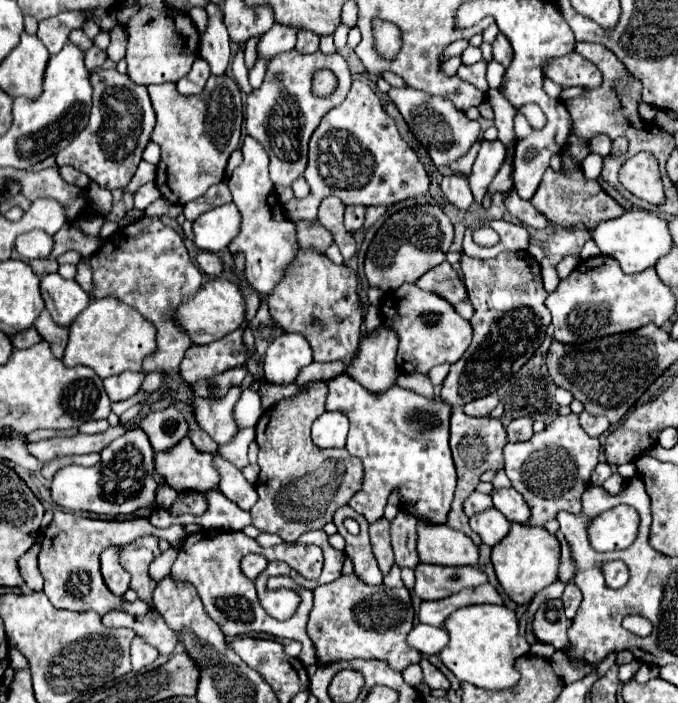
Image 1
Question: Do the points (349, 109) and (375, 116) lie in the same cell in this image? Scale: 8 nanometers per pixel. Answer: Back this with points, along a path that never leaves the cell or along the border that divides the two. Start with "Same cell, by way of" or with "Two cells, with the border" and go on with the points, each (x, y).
Same cell, by way of (362, 116)

